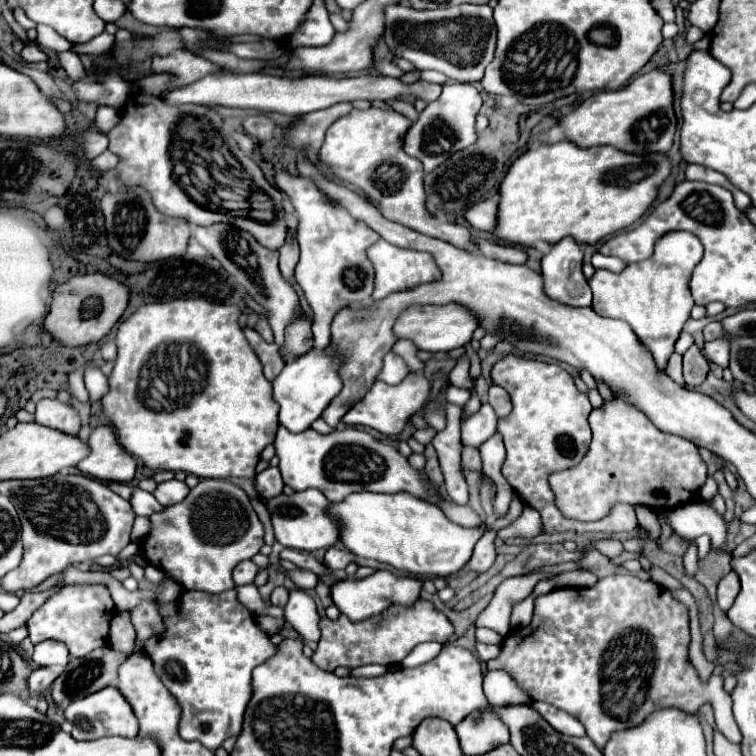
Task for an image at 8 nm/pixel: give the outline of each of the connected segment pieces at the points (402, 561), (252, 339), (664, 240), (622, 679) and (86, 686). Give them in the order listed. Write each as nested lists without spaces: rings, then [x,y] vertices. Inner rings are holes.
[[[358,492],[350,494],[342,502],[330,504],[328,514],[334,516],[334,520],[338,522],[340,542],[352,554],[376,560],[380,564],[388,564],[394,570],[410,574],[450,576],[470,560],[474,544],[486,530],[498,531],[510,525],[521,515],[523,508],[523,500],[514,492],[509,510],[503,518],[497,519],[484,530],[472,530],[450,522],[440,508],[420,498],[414,498],[408,492],[398,494]]]
[[[244,328],[244,334],[246,334],[250,346],[254,348],[256,356],[260,358],[260,362],[262,362],[262,366],[264,366],[264,376],[272,382],[272,380],[282,372],[282,368],[284,368],[284,362],[282,362],[282,358],[280,358],[278,346],[264,342],[262,336],[260,336],[256,330],[252,330],[252,328]]]
[[[668,232],[656,242],[654,254],[664,254],[664,262],[648,258],[644,262],[628,264],[628,268],[620,274],[596,270],[588,284],[594,292],[594,312],[604,318],[628,322],[638,340],[642,340],[642,344],[650,350],[656,368],[664,372],[668,358],[674,354],[674,342],[678,340],[678,334],[694,306],[688,280],[694,266],[702,260],[702,244],[690,232]]]
[[[612,574],[612,576],[606,576],[602,580],[596,582],[596,586],[592,588],[576,588],[576,586],[566,586],[566,588],[556,588],[544,596],[538,596],[536,598],[536,608],[534,608],[534,616],[532,616],[532,622],[528,626],[520,626],[520,628],[514,628],[502,642],[500,646],[500,654],[488,662],[488,670],[506,670],[514,676],[514,680],[520,684],[520,688],[524,688],[532,700],[544,700],[572,716],[576,716],[584,728],[586,728],[586,734],[592,738],[592,742],[598,746],[598,748],[604,748],[604,744],[608,742],[610,734],[612,732],[618,732],[618,730],[624,730],[624,728],[632,728],[632,726],[638,726],[650,712],[658,710],[658,708],[668,708],[668,706],[674,706],[674,708],[680,708],[688,714],[696,714],[696,710],[704,704],[704,702],[718,702],[720,698],[716,696],[718,688],[708,688],[708,682],[702,682],[698,678],[698,672],[696,668],[690,664],[688,660],[688,644],[690,644],[690,628],[688,628],[688,610],[684,604],[676,602],[672,598],[672,594],[652,582],[652,580],[640,580],[636,576],[628,576],[628,574]],[[608,650],[608,670],[602,670],[602,658],[604,658],[604,652]]]
[[[102,646],[84,658],[72,658],[64,674],[52,684],[52,698],[60,704],[66,704],[116,684],[118,666],[128,656],[130,654],[114,652],[110,646]]]

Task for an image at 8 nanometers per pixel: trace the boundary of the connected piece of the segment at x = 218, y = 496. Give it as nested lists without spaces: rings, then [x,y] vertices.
[[[200,480],[182,502],[168,506],[160,514],[152,514],[150,520],[152,530],[140,542],[140,552],[146,556],[146,560],[150,560],[152,566],[168,572],[176,582],[180,582],[184,590],[220,594],[224,590],[234,588],[236,584],[232,580],[232,570],[236,568],[236,564],[252,558],[264,546],[264,526],[258,520],[246,492],[226,480]]]

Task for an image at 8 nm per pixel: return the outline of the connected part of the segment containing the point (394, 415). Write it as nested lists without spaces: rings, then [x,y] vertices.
[[[406,376],[396,386],[390,386],[386,382],[376,382],[372,386],[372,390],[346,412],[342,422],[350,426],[372,428],[382,432],[382,434],[386,434],[386,436],[400,434],[404,430],[404,426],[408,424],[410,416],[414,412],[418,412],[426,404],[426,400],[430,396],[430,390],[432,390],[432,384],[424,376]]]

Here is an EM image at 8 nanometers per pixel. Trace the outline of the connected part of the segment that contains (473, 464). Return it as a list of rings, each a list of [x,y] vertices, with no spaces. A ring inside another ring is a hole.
[[[462,444],[462,468],[464,470],[482,470],[480,450]]]

